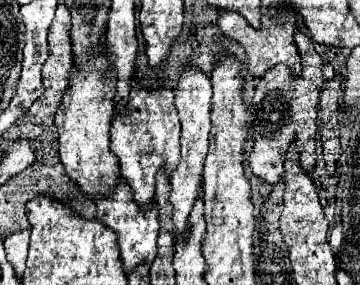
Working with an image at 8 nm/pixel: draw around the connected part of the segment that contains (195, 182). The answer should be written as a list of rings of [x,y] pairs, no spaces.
[[[188,67],[184,69],[178,85],[176,85],[176,109],[182,121],[182,135],[180,135],[180,163],[176,171],[170,175],[170,203],[174,207],[172,221],[174,221],[174,239],[182,239],[182,235],[188,231],[188,215],[192,211],[192,205],[198,199],[198,193],[202,189],[202,167],[204,157],[208,153],[208,135],[210,135],[210,101],[212,101],[212,85],[210,77],[202,71]]]

